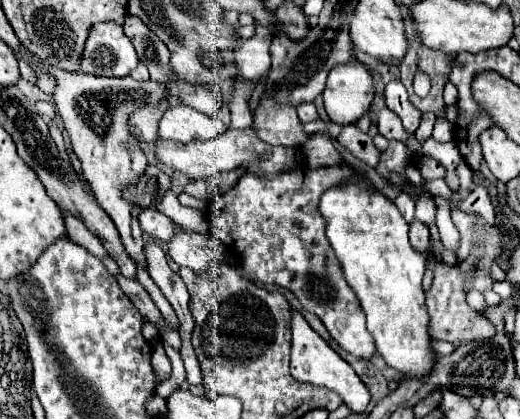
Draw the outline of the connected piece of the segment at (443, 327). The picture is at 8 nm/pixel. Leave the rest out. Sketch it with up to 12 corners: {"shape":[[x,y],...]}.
{"shape":[[437,260],[427,292],[431,334],[455,346],[495,336],[471,310],[467,264]]}

